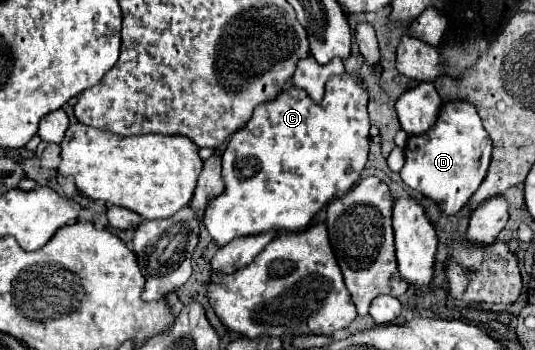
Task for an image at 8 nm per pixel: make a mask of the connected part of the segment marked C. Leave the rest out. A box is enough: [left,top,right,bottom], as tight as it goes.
[204,72,370,246]

